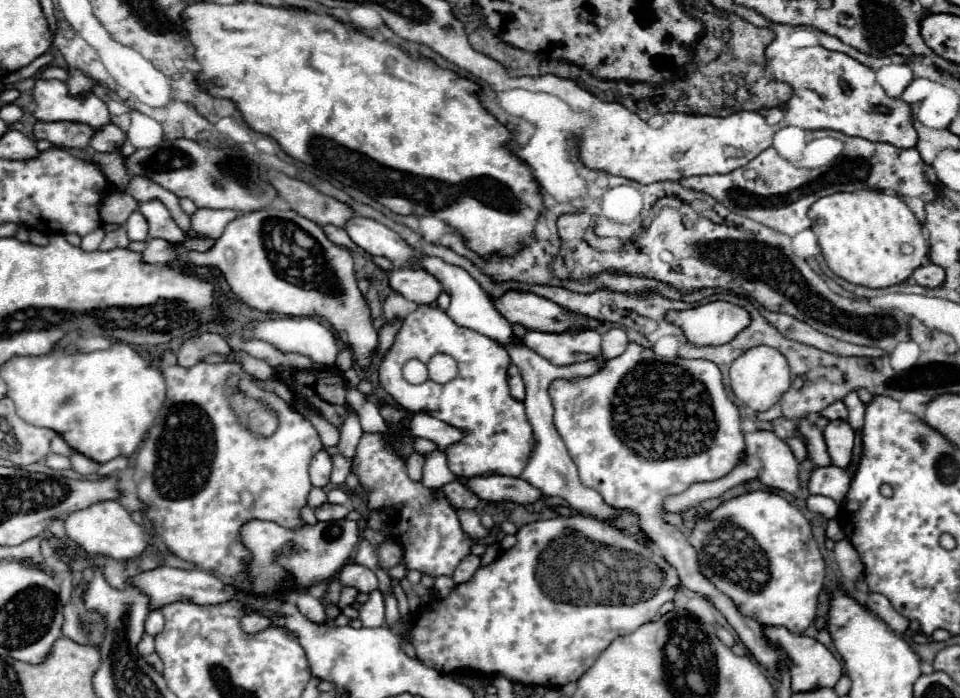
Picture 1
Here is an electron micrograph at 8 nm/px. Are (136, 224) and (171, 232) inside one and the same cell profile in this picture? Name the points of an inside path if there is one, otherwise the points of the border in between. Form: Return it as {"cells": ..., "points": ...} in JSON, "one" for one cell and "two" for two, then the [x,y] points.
{"cells":"two","points":[[138,209],[140,212],[142,212],[142,214],[146,217],[146,220],[148,221],[149,239]]}

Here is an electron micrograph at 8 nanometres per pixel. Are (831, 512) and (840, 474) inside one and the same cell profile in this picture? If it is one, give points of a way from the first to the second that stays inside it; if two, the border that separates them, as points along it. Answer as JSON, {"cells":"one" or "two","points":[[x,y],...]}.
{"cells":"two","points":[[809,495],[821,494],[822,496],[827,496],[828,498],[834,500],[834,502],[837,502],[840,506]]}

